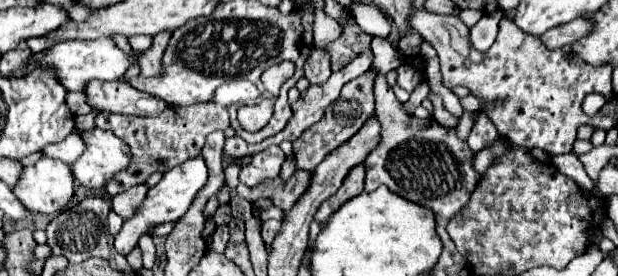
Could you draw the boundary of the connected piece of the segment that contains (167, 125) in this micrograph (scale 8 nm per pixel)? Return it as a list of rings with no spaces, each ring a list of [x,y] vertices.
[[[237,78],[219,86],[215,92],[215,102],[205,102],[199,106],[169,106],[163,114],[155,118],[137,118],[137,116],[121,116],[121,114],[111,114],[111,112],[101,112],[95,118],[95,124],[101,130],[111,130],[115,136],[119,136],[123,142],[131,146],[131,166],[127,172],[119,174],[119,178],[113,178],[107,184],[107,192],[111,196],[143,184],[151,174],[155,172],[167,172],[179,164],[183,164],[187,158],[193,158],[195,154],[201,152],[205,138],[215,132],[215,130],[227,130],[229,128],[229,114],[227,106],[229,104],[247,104],[253,102],[260,95],[259,90],[248,80]]]

